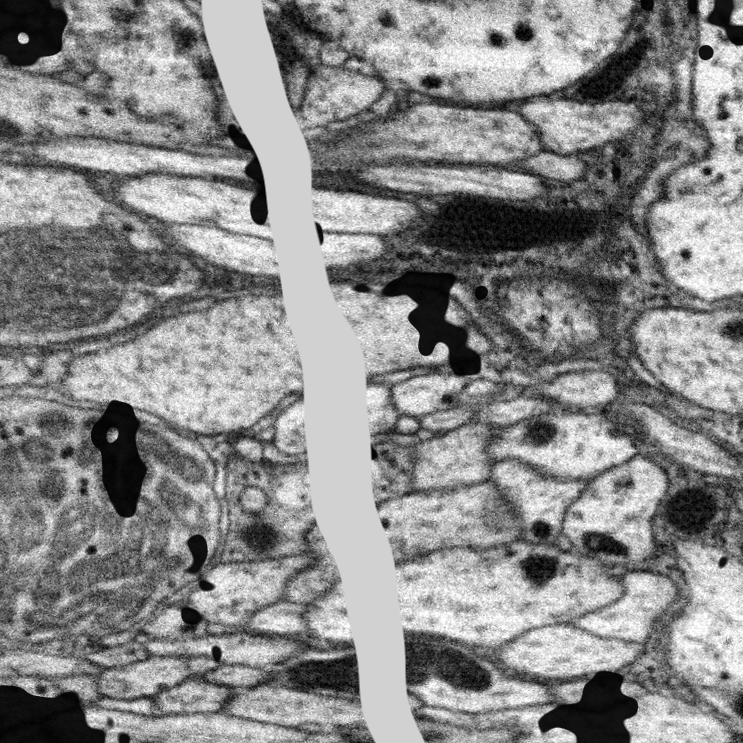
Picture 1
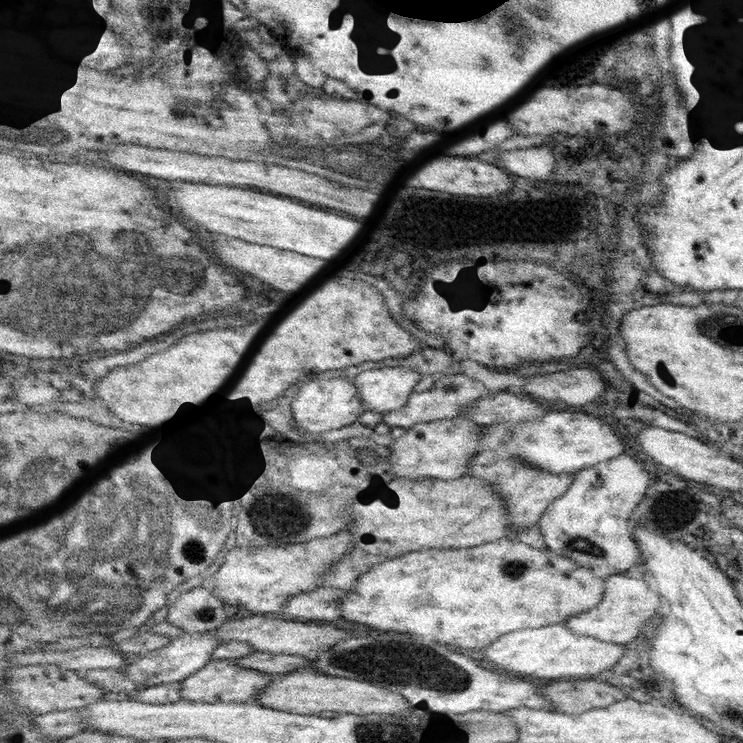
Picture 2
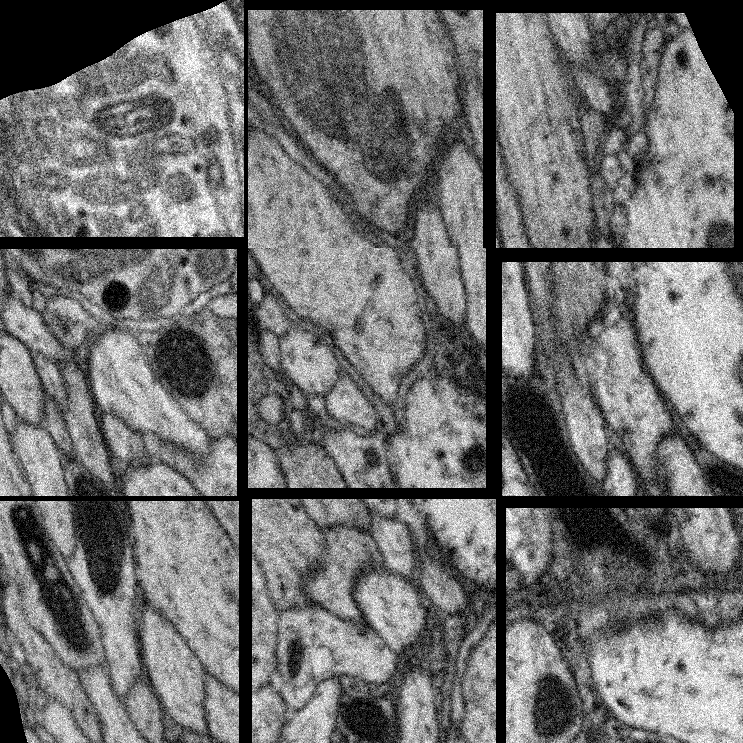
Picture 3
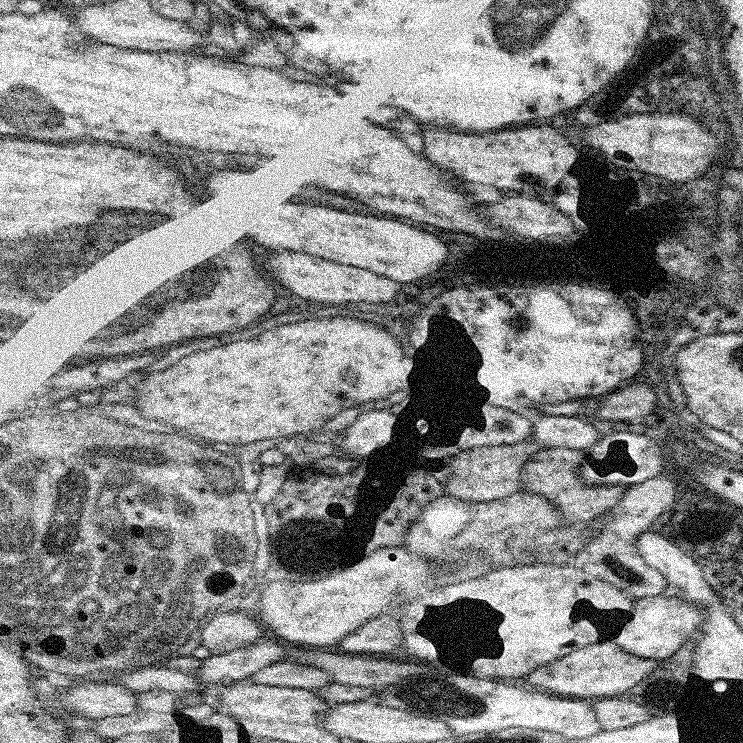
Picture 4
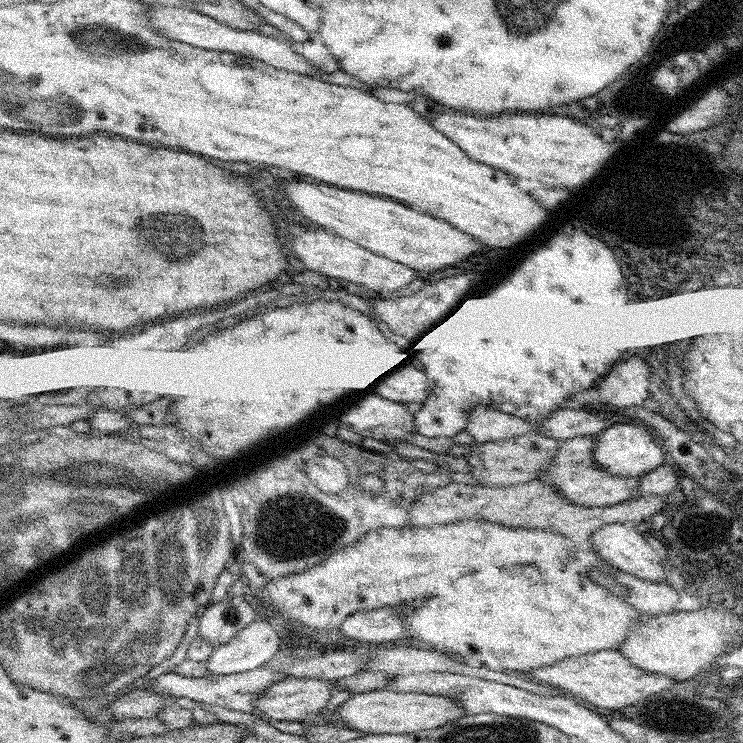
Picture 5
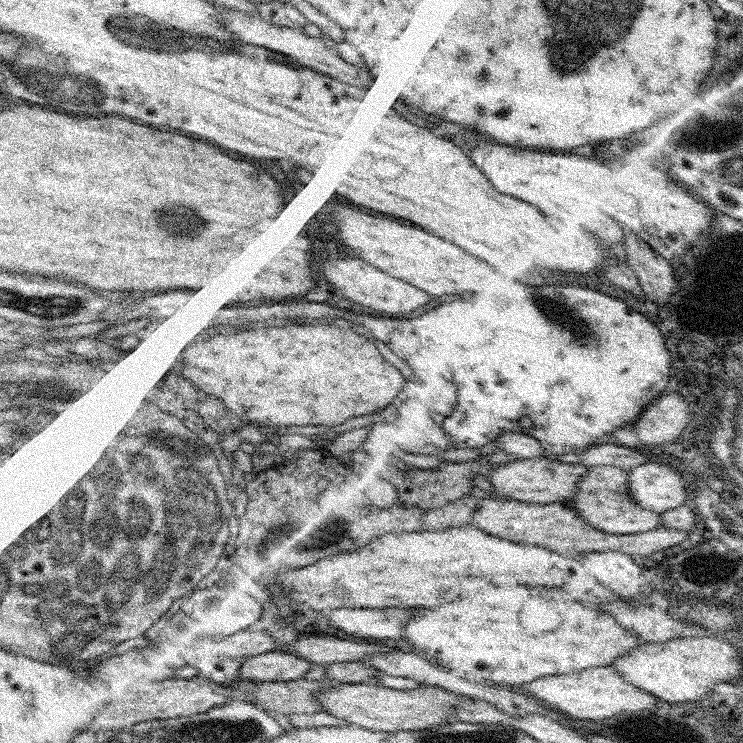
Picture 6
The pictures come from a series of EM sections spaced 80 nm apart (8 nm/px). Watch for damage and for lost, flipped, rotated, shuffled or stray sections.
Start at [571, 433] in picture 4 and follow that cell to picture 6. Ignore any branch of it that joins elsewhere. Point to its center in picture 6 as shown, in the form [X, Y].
[609, 454]

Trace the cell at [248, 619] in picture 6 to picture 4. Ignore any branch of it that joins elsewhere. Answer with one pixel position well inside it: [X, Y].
[240, 666]

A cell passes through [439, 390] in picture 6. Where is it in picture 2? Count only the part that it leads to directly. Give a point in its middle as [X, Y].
[383, 389]

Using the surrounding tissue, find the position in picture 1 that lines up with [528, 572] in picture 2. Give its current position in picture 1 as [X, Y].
[556, 574]

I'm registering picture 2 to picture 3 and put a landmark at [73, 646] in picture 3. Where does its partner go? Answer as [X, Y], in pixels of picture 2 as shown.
[504, 738]

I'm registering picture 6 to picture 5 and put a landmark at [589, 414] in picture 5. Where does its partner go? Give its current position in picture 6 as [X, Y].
[611, 448]

